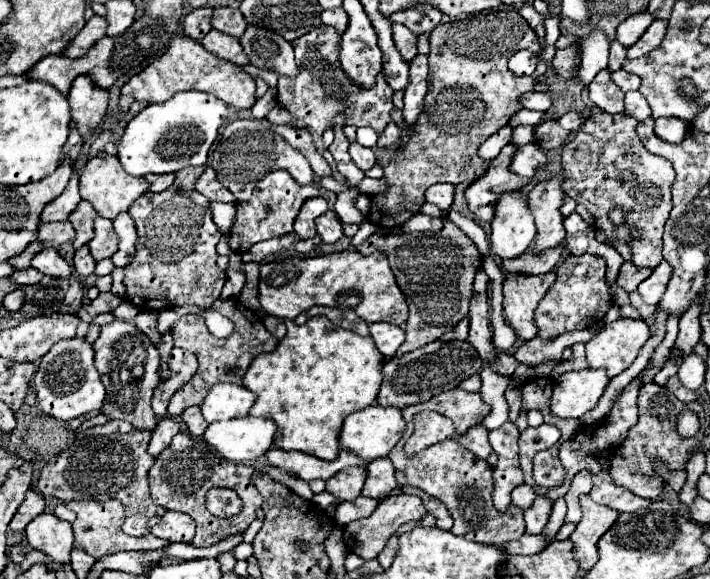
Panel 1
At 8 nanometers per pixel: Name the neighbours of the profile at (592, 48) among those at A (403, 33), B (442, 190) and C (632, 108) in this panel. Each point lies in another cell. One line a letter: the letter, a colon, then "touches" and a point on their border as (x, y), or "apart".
A: apart
B: apart
C: apart

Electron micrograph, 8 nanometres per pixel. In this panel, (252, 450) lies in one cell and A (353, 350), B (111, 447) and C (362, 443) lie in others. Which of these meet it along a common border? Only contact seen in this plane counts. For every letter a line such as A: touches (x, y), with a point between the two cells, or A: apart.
A: touches (269, 419)
B: apart
C: apart

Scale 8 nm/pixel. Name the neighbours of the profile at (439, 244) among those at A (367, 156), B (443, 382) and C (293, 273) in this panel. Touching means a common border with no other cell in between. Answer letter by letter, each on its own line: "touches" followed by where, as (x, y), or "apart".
A: apart
B: touches (417, 348)
C: touches (393, 275)

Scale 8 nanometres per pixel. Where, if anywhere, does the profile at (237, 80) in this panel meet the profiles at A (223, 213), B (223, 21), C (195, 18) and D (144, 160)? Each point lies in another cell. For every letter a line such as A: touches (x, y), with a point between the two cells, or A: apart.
A: apart
B: apart
C: touches (191, 38)
D: touches (194, 90)

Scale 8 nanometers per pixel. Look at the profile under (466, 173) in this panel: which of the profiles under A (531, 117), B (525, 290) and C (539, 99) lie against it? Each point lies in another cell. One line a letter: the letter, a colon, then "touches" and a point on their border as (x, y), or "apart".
A: touches (514, 115)
B: apart
C: touches (522, 95)

